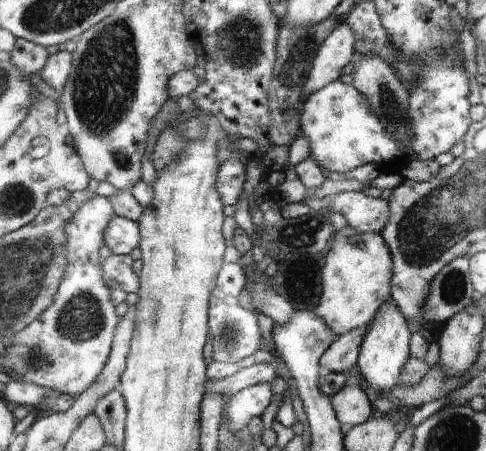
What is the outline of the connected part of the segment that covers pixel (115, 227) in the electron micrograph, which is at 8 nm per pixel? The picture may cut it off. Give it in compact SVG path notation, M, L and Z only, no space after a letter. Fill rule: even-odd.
M115 216L107 227L106 239L113 254L129 255L141 241L138 223Z

